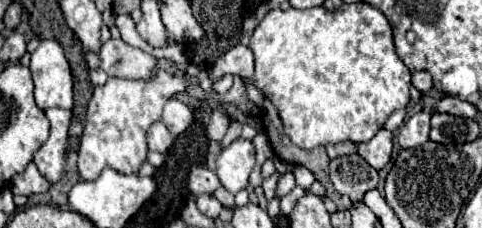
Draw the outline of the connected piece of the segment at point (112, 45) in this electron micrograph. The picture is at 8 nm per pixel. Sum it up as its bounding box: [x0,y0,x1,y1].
[99,37,155,79]

